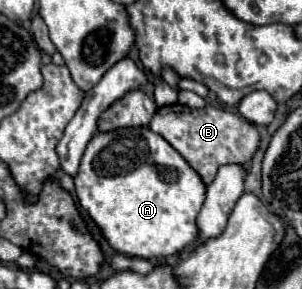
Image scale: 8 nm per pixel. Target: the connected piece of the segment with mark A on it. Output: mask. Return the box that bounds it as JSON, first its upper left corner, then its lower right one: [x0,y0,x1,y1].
[74,128,206,260]

